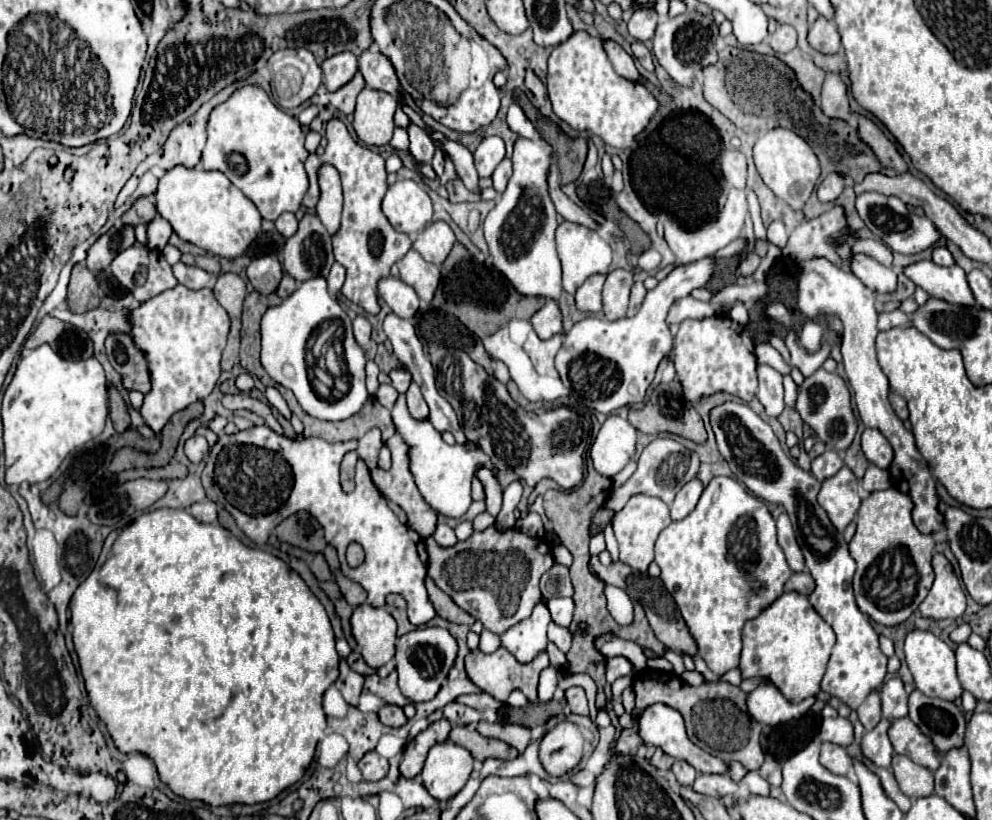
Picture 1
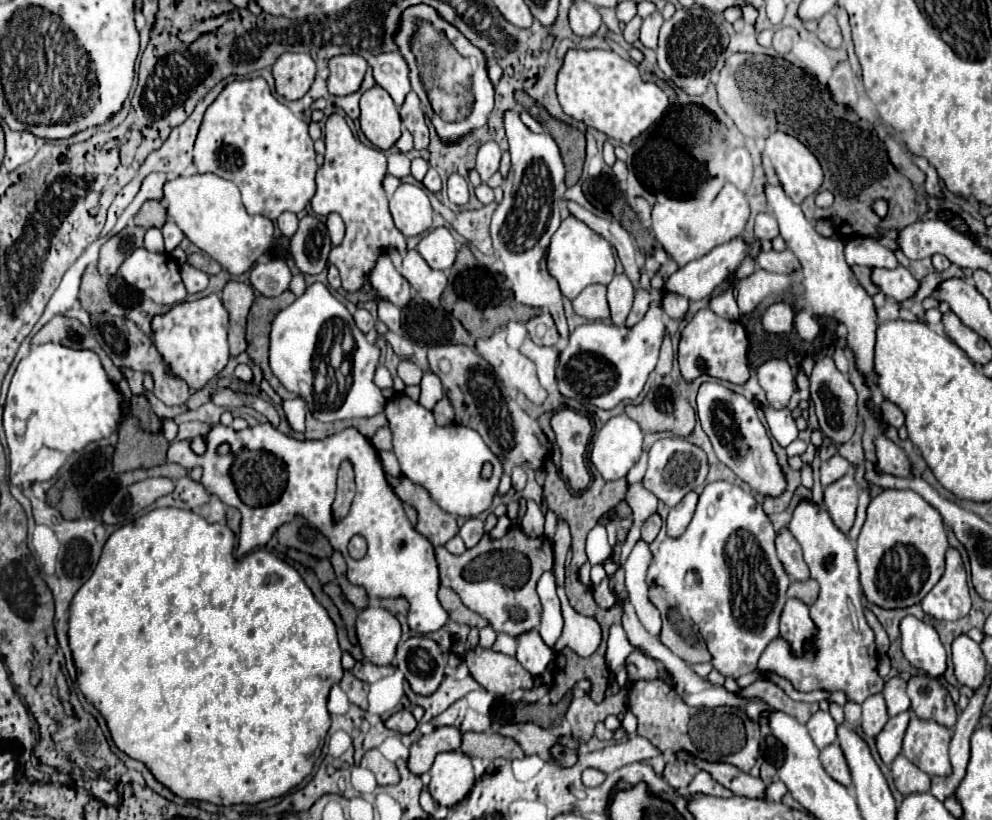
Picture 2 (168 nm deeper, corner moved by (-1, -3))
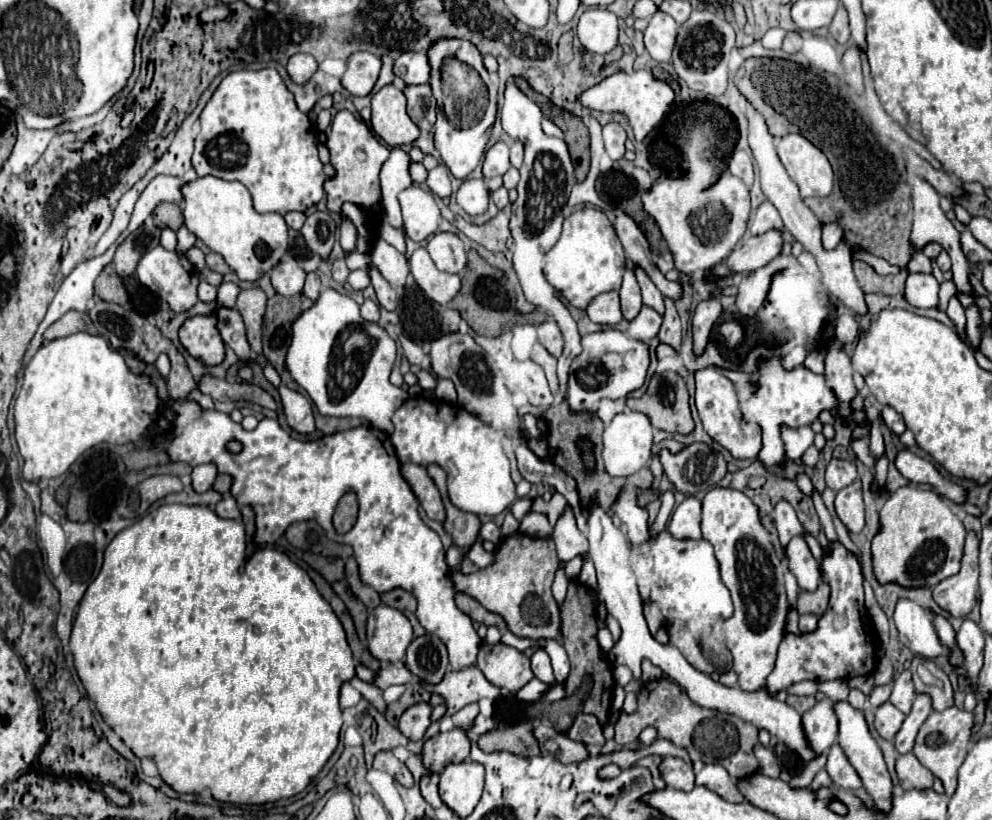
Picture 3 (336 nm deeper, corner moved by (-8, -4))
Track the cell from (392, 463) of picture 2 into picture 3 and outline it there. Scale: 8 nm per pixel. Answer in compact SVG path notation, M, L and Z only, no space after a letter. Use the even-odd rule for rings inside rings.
M403 464L401 466L401 474L409 482L411 490L415 492L415 496L419 498L419 504L423 506L427 516L431 520L437 520L437 522L443 524L445 506L441 502L441 496L439 496L439 490L437 490L435 482L427 474L427 468L419 466L419 464Z

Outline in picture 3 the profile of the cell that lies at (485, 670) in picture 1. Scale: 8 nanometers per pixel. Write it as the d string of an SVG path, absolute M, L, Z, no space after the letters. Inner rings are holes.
M483 644L477 666L491 684L507 688L513 694L533 678L529 658L521 650L505 644Z

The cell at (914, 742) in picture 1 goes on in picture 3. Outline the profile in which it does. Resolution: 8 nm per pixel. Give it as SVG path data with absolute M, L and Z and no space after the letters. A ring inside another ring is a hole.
M951 706L943 712L931 712L929 718L923 722L917 740L915 740L915 748L913 754L917 756L917 760L929 768L933 772L933 776L937 776L943 786L945 786L945 794L951 796L957 788L957 770L963 764L967 750L969 750L969 740L971 740L971 728L973 728L973 712L961 710L957 706Z

